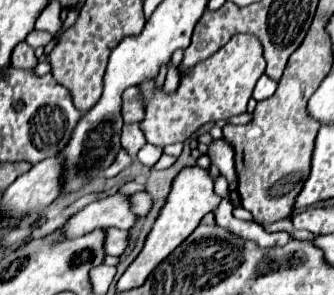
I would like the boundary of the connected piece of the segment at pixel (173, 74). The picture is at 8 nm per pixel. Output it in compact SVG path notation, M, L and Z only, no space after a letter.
M170 62L167 64L167 75L163 85L163 91L168 91L167 93L173 93L179 85L179 72L177 67L172 66Z

